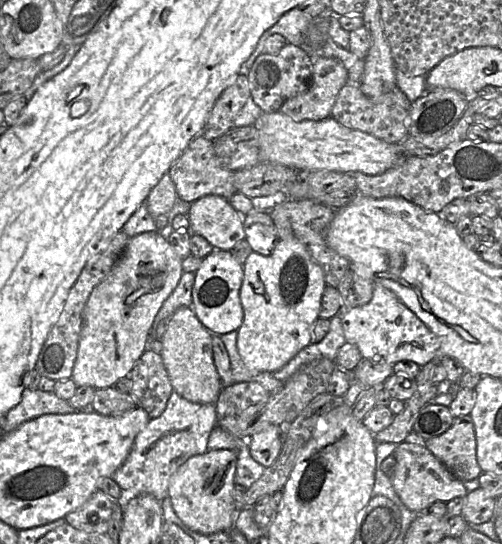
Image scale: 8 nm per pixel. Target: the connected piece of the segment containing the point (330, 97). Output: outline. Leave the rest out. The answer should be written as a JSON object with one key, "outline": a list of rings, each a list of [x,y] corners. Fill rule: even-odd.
{"outline":[[[312,55],[312,78],[309,88],[287,99],[280,110],[294,121],[319,121],[331,116],[340,90],[348,83],[348,71],[335,58]]]}

